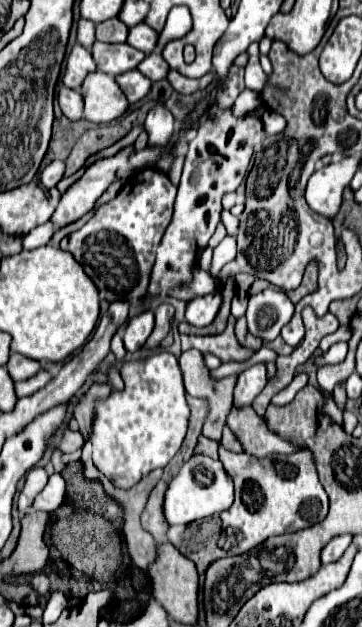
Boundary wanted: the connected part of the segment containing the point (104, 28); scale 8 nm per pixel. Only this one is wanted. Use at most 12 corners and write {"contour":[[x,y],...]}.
{"contour":[[118,18],[96,24],[100,42],[124,42],[128,26]]}

